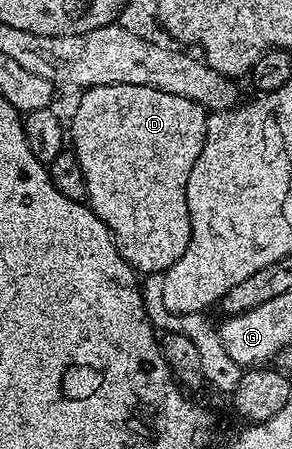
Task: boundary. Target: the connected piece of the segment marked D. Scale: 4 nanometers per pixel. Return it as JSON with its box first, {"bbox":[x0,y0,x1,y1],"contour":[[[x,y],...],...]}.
{"bbox":[70,86,209,274],"contour":[[[93,86],[79,96],[72,124],[70,120],[70,148],[82,162],[82,174],[86,174],[86,203],[108,227],[120,257],[131,268],[140,274],[165,273],[186,254],[190,242],[186,182],[204,145],[209,113],[190,98],[178,98],[178,94],[166,94],[150,86]]]}

